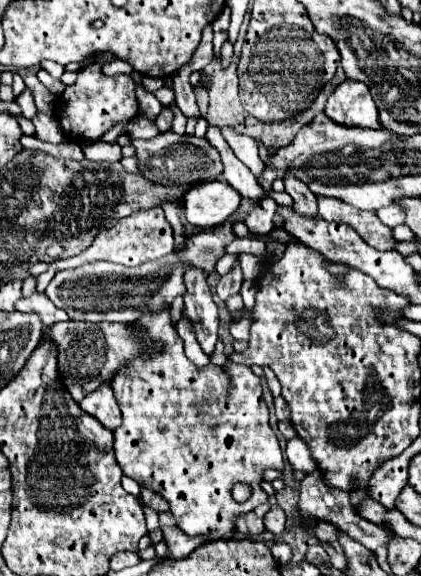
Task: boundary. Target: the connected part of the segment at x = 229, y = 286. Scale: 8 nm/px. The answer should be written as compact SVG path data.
M236 264L230 274L226 274L226 276L220 278L220 282L216 286L216 294L222 300L226 300L226 298L238 294L240 292L240 286L242 286L242 270L240 270L240 264Z

